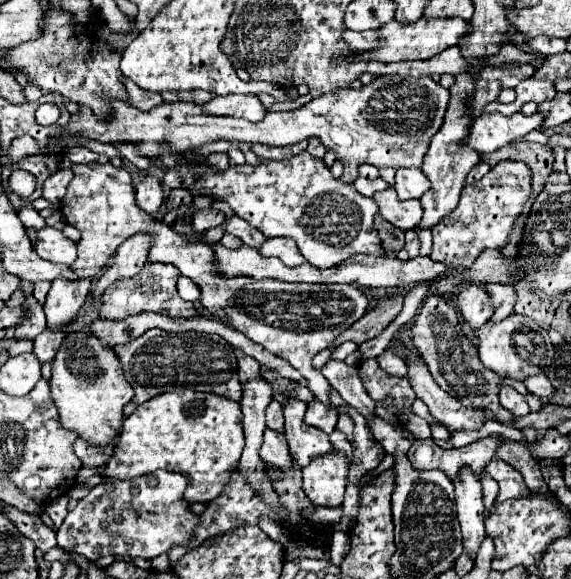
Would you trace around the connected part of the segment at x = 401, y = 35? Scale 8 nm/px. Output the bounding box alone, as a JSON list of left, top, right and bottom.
[354,19,470,63]

